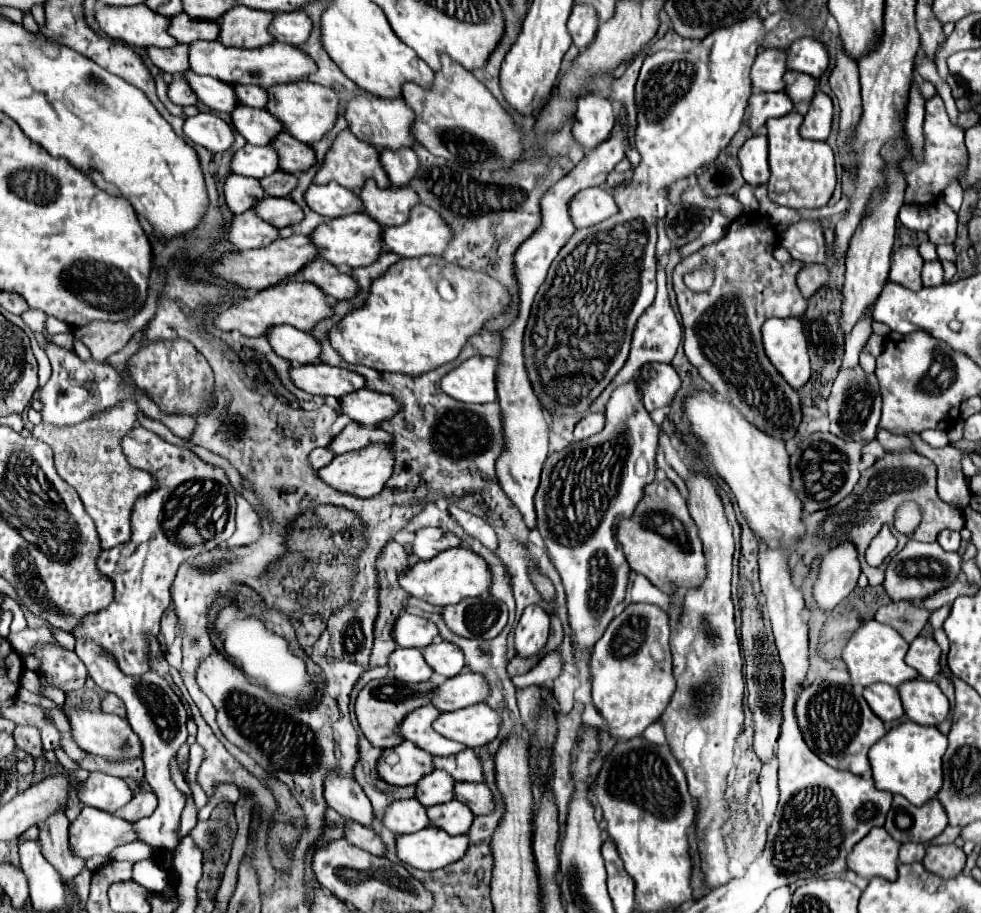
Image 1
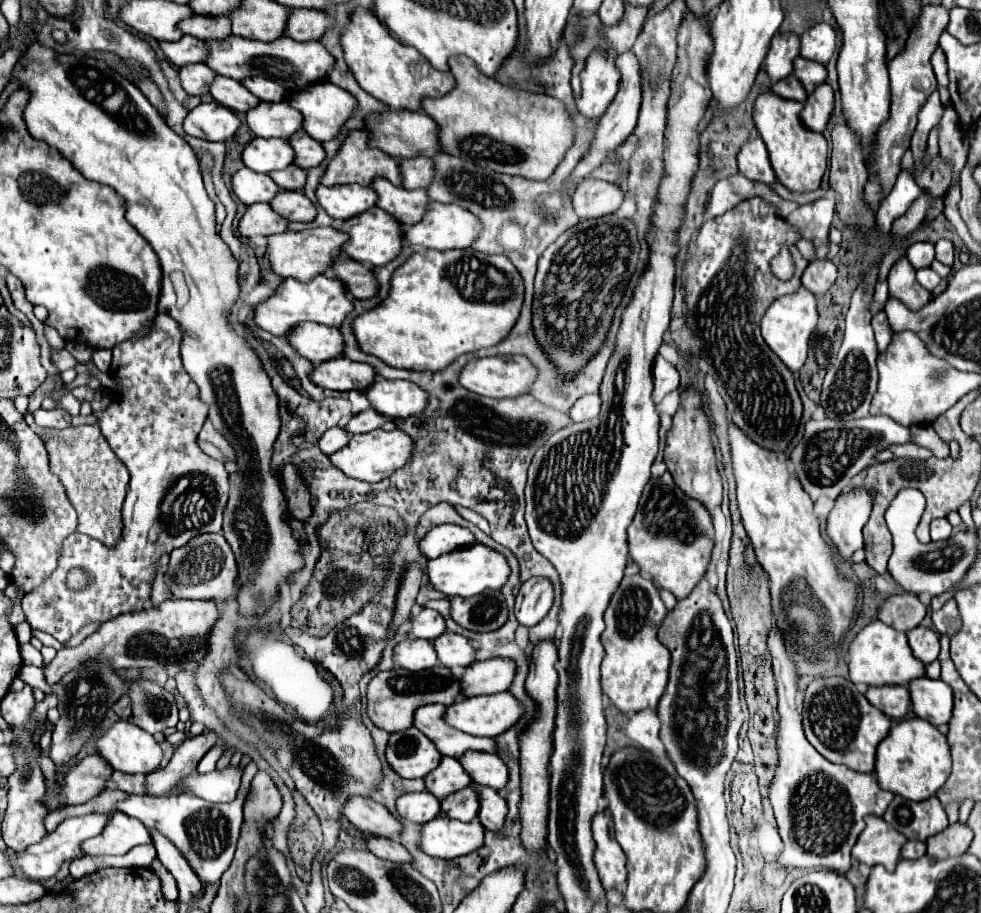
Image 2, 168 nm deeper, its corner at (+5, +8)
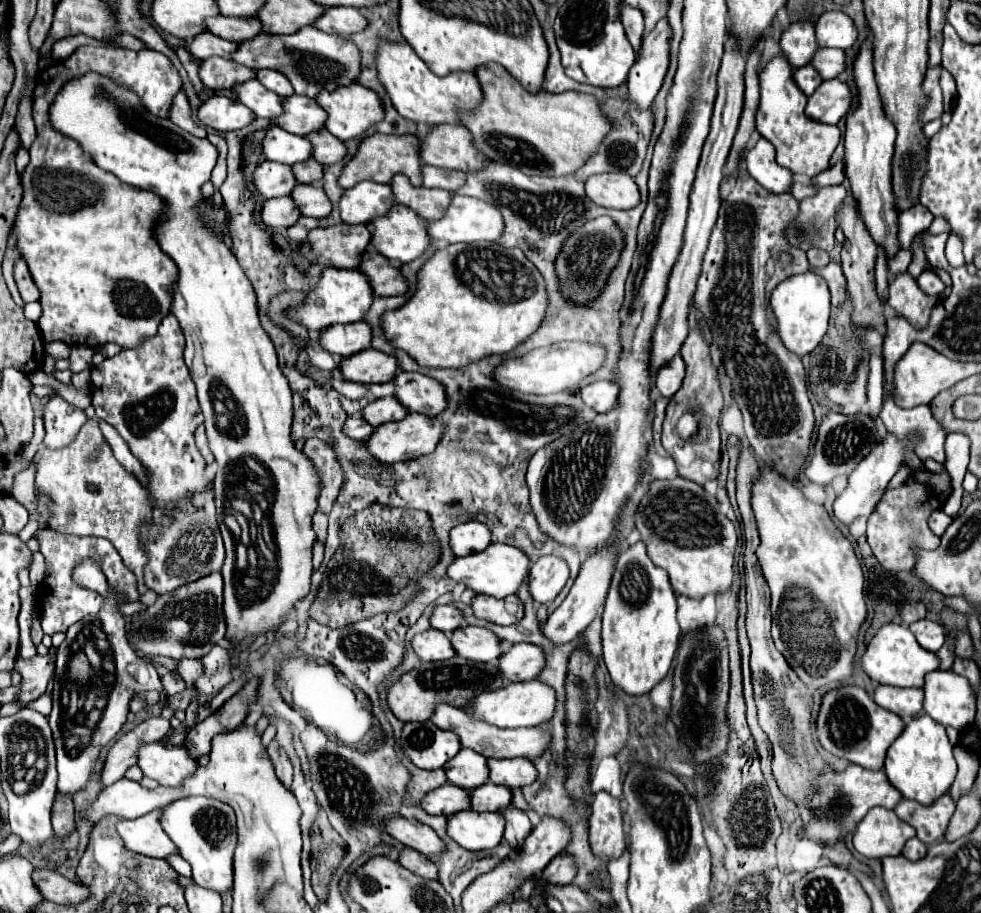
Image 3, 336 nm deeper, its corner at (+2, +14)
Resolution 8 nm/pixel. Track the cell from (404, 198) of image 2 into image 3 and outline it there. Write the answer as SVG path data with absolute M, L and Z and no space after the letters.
M394 175L390 181L392 193L396 203L402 203L416 211L422 219L434 221L440 219L450 203L450 193L444 189L428 189L428 187L414 187L404 175Z

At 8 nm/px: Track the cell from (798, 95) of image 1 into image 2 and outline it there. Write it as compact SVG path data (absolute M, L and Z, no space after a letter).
M803 57L795 59L795 75L803 83L805 91L811 93L817 85L821 85L827 79L827 69L823 63L815 63Z

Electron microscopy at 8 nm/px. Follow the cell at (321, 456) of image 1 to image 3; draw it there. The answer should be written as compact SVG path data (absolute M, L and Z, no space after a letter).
M352 415L352 417L346 419L342 431L344 431L350 439L354 439L354 441L362 441L362 439L366 439L366 437L372 435L374 427L368 425L360 415Z

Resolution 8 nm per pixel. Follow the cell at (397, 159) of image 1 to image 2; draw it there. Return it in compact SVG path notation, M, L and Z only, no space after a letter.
M427 157L405 159L401 161L401 173L405 189L427 189L435 177L435 163Z

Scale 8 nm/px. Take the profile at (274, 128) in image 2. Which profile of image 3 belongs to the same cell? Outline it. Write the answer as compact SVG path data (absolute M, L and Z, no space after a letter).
M290 95L284 99L284 113L272 119L272 125L278 125L294 135L308 135L324 127L326 111L322 111L314 99Z

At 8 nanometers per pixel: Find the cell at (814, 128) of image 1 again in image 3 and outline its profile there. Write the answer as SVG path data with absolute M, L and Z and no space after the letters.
M828 79L822 81L812 97L808 97L806 115L814 121L836 125L848 113L850 103L850 87L838 79Z

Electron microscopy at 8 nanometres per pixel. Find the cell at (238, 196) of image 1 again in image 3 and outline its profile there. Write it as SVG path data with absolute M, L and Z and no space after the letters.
M264 161L256 167L256 171L252 175L252 183L264 199L272 199L272 197L290 195L298 181L292 175L290 165Z

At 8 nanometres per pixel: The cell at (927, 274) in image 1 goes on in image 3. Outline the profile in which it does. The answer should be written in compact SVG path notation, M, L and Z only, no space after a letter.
M924 271L918 279L918 285L920 285L920 289L924 291L924 293L930 293L930 295L942 295L942 291L944 291L944 283L940 281L940 277L934 273L934 271Z

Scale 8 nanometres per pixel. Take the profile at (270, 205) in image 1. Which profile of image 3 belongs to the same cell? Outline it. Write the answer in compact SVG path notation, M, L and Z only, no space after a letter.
M296 185L290 193L304 217L328 217L332 205L320 185Z

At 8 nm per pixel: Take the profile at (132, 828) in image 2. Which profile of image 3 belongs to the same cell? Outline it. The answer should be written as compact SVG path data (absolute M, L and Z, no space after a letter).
M152 811L132 821L120 821L116 825L116 831L122 837L126 849L150 857L166 857L170 853L178 853L176 845L162 831L158 817L160 811Z

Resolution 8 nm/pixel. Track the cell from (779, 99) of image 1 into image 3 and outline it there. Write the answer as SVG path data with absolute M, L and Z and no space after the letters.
M804 65L802 69L794 69L794 81L804 95L812 95L814 89L822 83L812 65Z

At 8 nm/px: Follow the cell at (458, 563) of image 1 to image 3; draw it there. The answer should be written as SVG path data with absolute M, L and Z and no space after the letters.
M490 543L484 551L470 553L466 557L456 557L450 563L450 567L446 569L446 573L450 579L466 585L468 589L472 589L476 593L484 593L484 595L492 595L492 597L502 599L502 597L518 591L524 575L528 573L528 557L524 555L524 551L520 551L512 545Z

